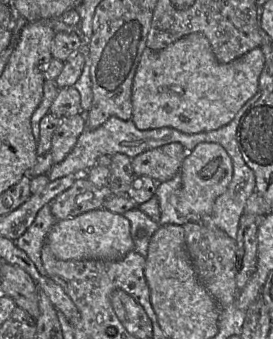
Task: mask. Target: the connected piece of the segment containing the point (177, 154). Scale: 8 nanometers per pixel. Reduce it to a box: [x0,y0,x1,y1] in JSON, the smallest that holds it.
[132,142,187,183]

